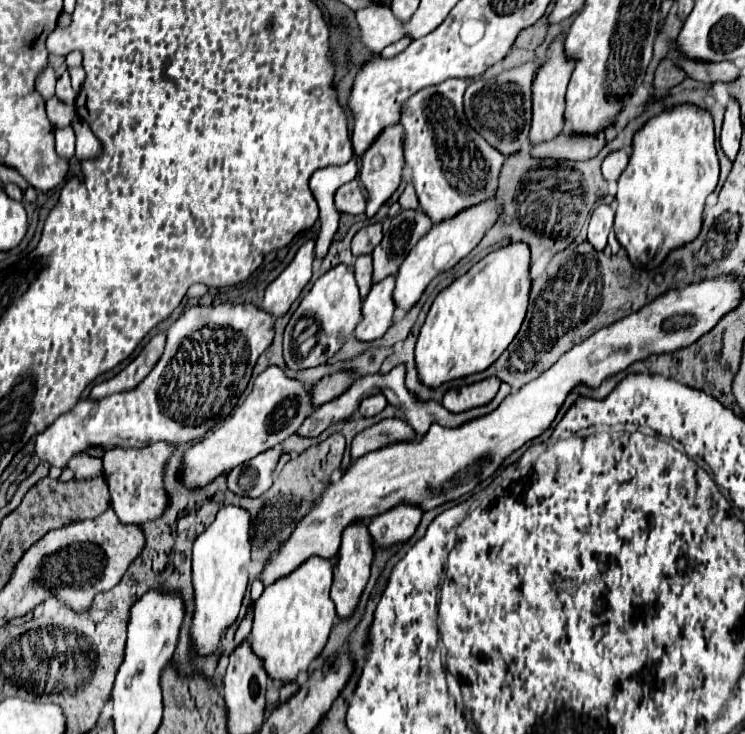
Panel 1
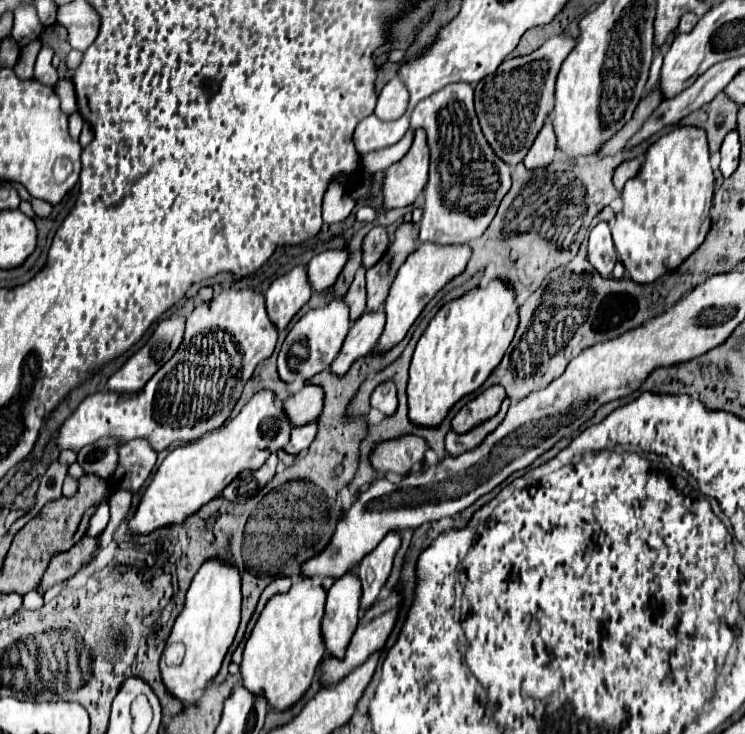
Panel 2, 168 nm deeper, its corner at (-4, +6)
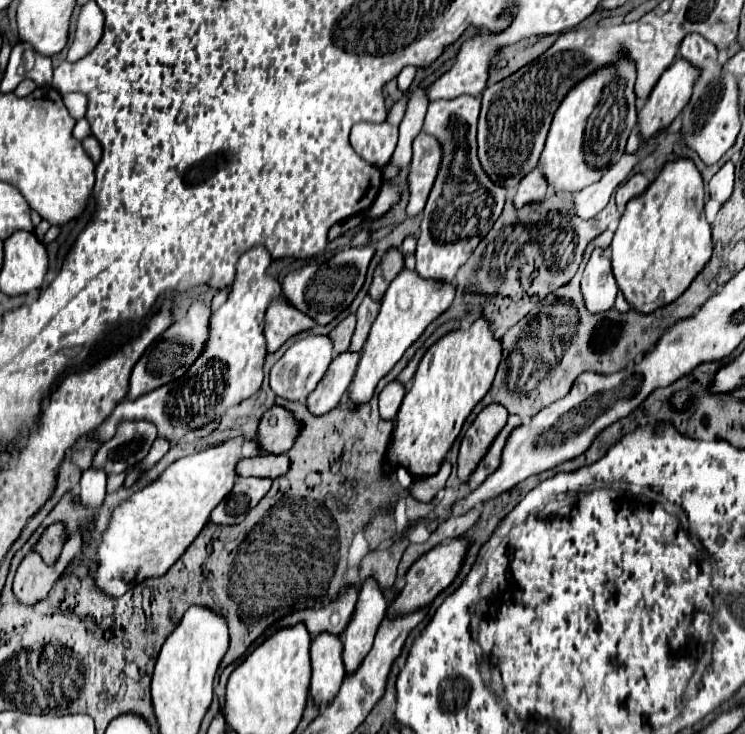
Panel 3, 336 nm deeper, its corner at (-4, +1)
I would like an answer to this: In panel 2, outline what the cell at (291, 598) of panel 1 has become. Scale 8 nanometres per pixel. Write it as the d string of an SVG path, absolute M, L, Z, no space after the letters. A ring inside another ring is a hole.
M311 578L297 580L287 594L277 594L267 602L267 606L261 612L249 640L245 642L243 660L239 664L241 684L251 694L263 696L267 700L269 708L275 708L279 712L289 710L309 690L309 686L313 682L313 676L315 676L315 670L317 670L317 666L321 664L321 660L325 656L323 638L321 638L321 618L325 614L325 598L327 598L325 590L321 586L315 586L311 582Z

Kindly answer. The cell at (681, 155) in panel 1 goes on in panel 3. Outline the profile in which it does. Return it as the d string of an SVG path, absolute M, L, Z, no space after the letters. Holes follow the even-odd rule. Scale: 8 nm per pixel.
M693 159L667 161L655 181L643 191L643 195L631 199L625 207L621 223L611 243L613 275L617 287L623 291L631 307L639 311L655 311L655 307L675 301L689 285L691 279L705 267L713 251L711 225L705 219L705 185Z

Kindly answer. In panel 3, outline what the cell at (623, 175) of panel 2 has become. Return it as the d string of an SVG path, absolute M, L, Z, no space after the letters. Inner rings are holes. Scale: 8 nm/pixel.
M635 173L635 175L629 177L625 183L621 183L619 189L617 189L617 207L619 207L619 211L625 209L625 205L627 205L629 199L641 195L647 185L649 185L649 181L647 181L647 177L641 175L641 173Z

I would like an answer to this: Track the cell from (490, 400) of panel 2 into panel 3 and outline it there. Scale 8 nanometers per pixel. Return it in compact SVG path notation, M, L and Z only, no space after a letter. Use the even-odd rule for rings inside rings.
M491 403L471 423L471 427L467 429L467 433L465 433L465 437L459 445L459 457L457 457L459 477L463 481L467 481L471 471L481 461L483 451L489 449L495 435L503 429L503 423L507 421L507 415L509 413L507 413L505 407L501 407L499 403Z

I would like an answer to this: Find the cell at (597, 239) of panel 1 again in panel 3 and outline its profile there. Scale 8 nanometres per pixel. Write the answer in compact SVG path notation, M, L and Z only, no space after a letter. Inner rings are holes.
M601 247L593 249L589 263L583 271L581 291L585 305L591 313L613 307L617 295L617 283L611 271L611 255L605 249Z

